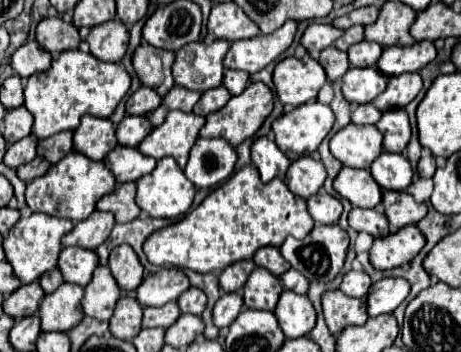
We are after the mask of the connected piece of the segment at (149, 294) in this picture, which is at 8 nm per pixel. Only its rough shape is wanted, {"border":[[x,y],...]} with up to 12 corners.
{"border":[[161,268],[141,282],[137,300],[161,306],[189,286],[183,270]]}

